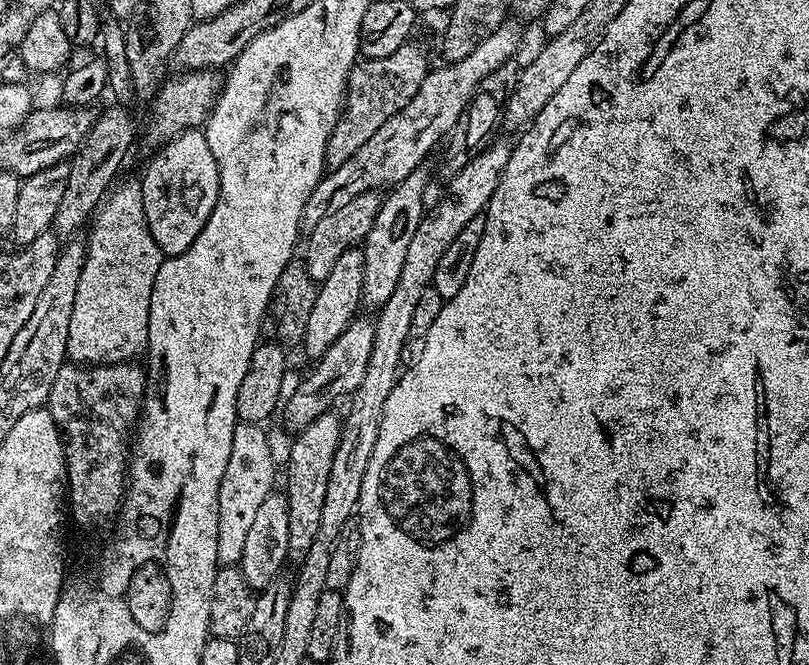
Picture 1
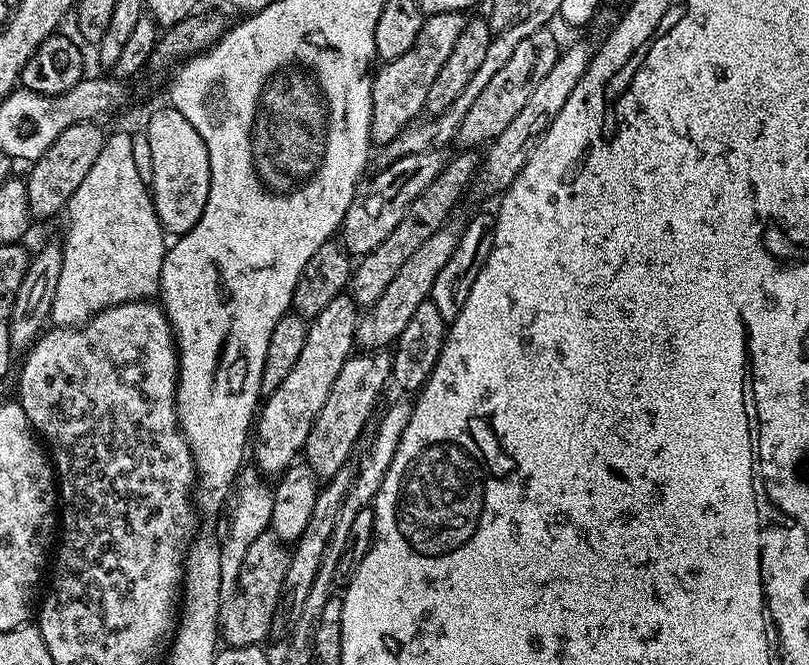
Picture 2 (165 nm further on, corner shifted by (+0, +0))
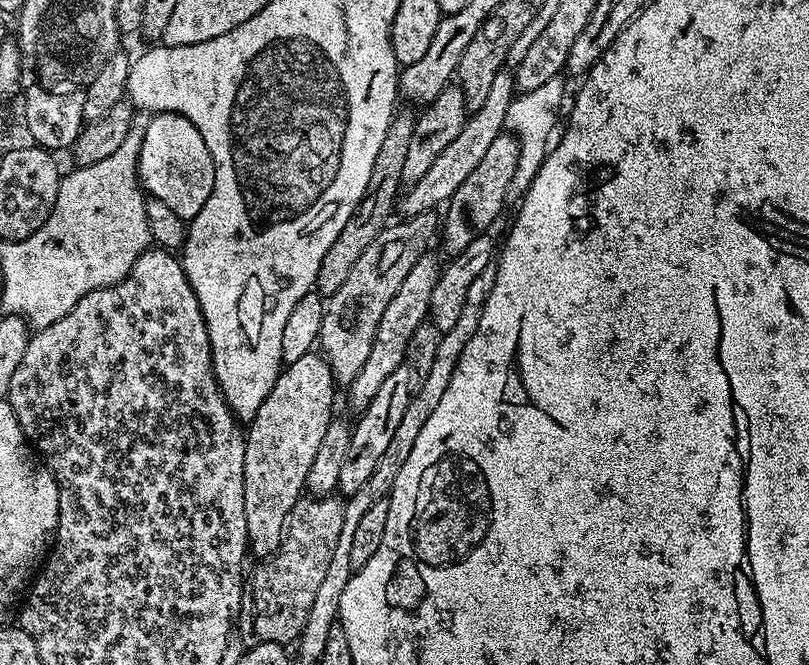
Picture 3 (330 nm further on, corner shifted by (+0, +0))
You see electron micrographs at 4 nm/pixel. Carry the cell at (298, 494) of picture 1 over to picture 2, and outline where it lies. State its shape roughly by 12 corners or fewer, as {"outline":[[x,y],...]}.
{"outline":[[384,350],[348,357],[304,443],[327,482],[352,451],[392,379]]}

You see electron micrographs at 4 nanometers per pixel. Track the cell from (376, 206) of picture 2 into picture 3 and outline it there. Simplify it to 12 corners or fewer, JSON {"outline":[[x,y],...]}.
{"outline":[[500,72],[486,102],[434,166],[407,189],[401,217],[447,205],[505,131],[515,75]]}

